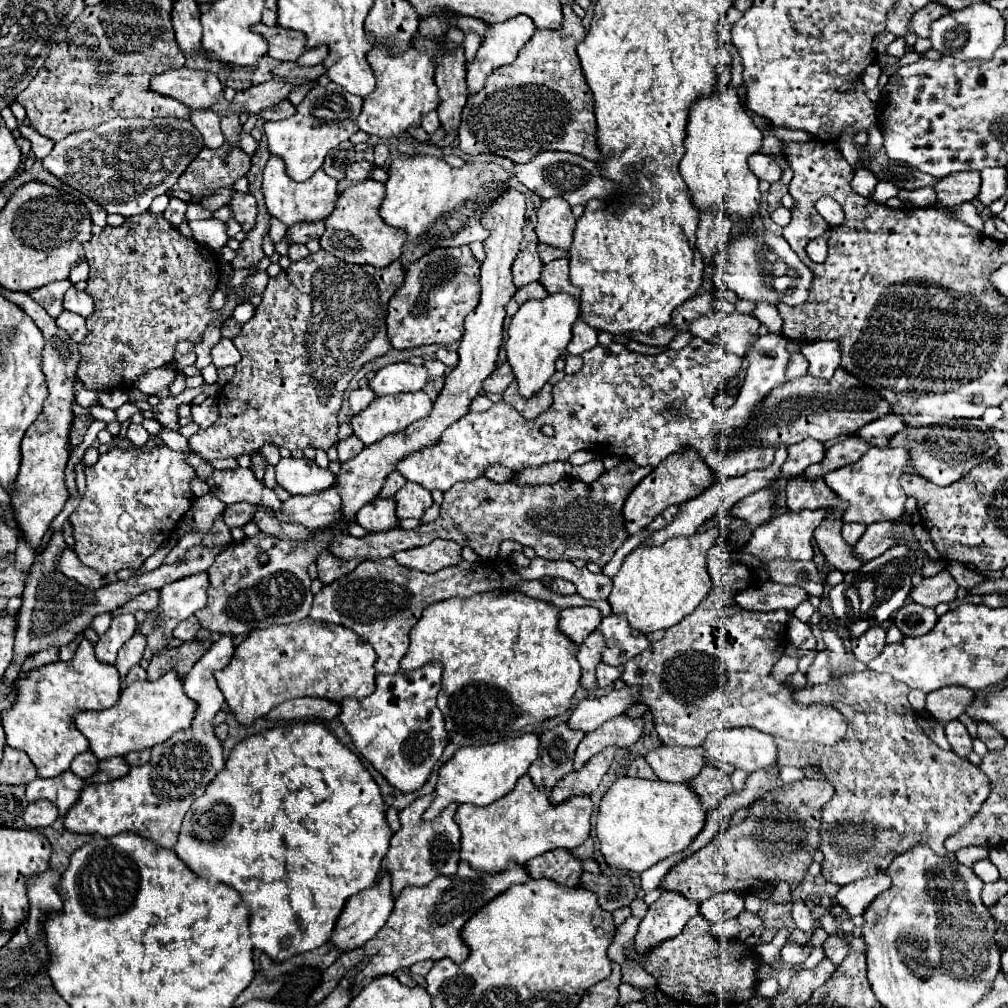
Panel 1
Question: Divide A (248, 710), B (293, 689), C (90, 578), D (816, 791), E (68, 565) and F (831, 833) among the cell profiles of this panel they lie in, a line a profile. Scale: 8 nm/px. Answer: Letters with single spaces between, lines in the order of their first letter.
A B
C E
D
F

